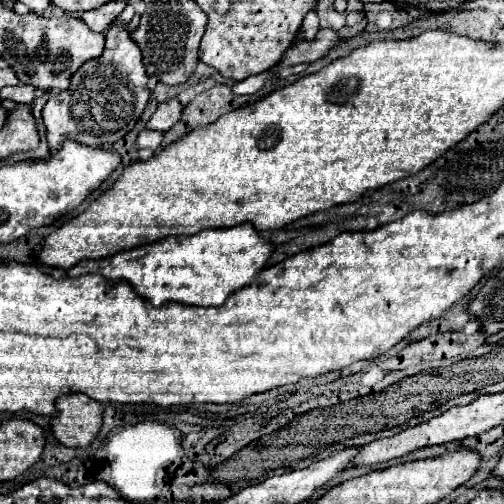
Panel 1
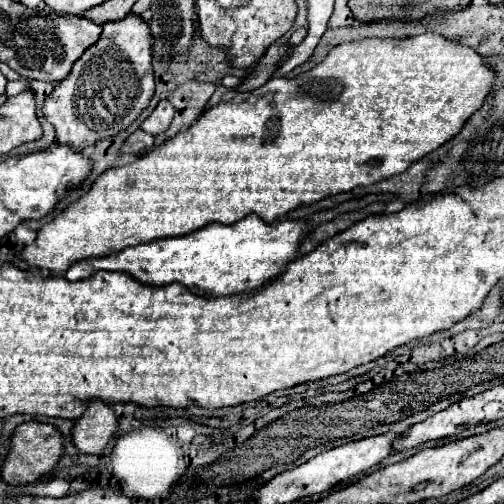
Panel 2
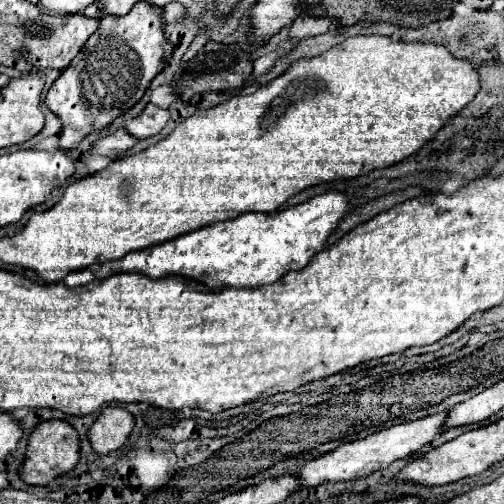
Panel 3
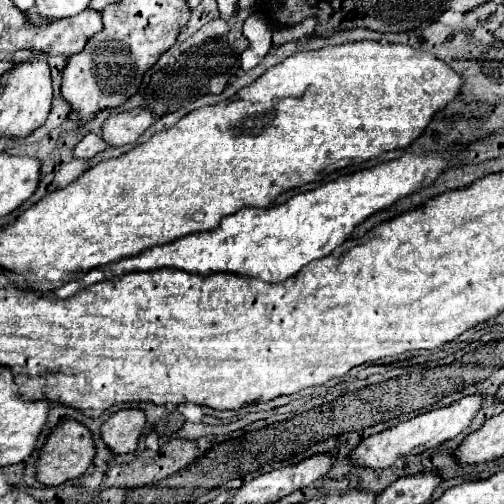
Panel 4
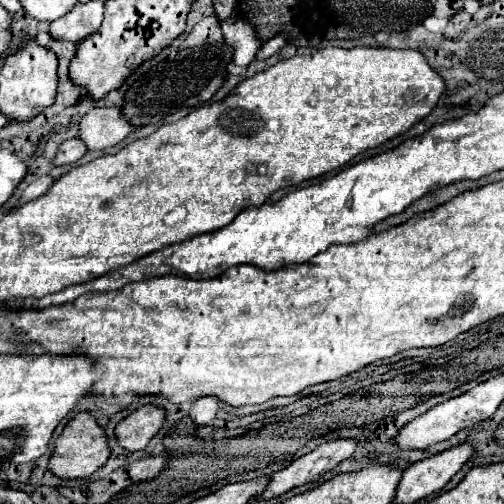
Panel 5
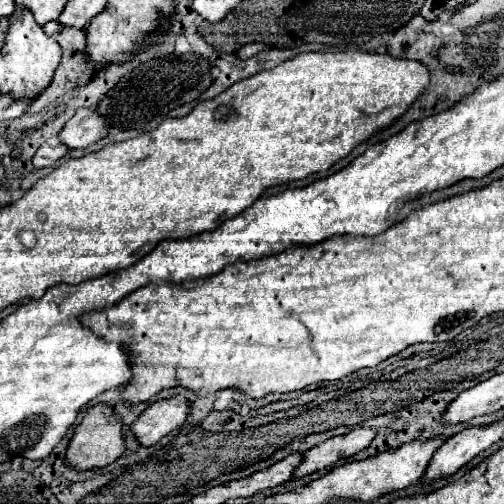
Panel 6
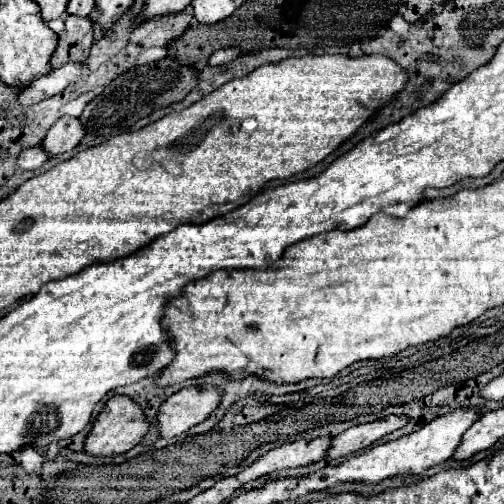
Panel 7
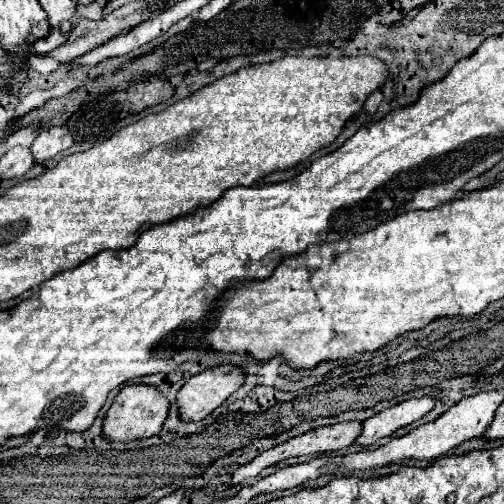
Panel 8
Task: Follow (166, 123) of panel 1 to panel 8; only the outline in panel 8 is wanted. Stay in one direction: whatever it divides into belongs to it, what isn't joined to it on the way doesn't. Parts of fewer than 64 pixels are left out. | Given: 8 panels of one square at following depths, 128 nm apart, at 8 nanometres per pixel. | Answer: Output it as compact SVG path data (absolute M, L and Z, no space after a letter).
M56 126L50 130L42 130L36 140L32 142L30 150L34 156L36 164L44 164L46 160L54 158L56 154L64 152L66 148L72 146L72 136L66 126Z

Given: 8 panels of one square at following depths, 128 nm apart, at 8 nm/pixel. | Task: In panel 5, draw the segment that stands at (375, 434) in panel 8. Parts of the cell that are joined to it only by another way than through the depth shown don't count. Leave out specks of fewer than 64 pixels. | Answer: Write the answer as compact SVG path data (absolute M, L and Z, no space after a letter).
M336 438L320 444L312 452L296 458L288 468L272 474L272 482L258 498L274 498L296 486L318 480L324 472L330 472L336 464L350 458L356 450L354 438Z

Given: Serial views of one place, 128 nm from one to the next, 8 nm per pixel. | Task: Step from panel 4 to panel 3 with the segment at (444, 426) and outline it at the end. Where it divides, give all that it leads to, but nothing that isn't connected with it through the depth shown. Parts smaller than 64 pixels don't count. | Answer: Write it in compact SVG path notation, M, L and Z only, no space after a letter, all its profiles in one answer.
M438 412L414 422L404 422L402 426L394 426L394 430L380 430L372 436L366 436L362 440L354 440L354 442L346 442L342 446L338 446L336 450L320 456L318 460L306 464L298 476L300 476L300 488L310 488L310 486L318 486L322 482L340 482L340 480L356 480L356 478L364 478L376 470L384 470L390 464L394 464L396 460L408 458L412 456L412 452L418 452L420 448L424 448L428 442L432 442L436 436L444 434L444 420L448 418L448 412Z

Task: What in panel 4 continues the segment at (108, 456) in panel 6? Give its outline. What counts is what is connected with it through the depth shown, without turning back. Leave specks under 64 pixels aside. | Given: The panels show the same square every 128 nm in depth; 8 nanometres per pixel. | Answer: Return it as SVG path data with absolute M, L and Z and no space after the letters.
M66 420L54 428L54 432L48 436L48 440L40 452L40 458L36 464L38 480L46 486L58 486L68 480L74 480L92 466L94 456L96 456L96 446L94 446L92 432L78 420Z

